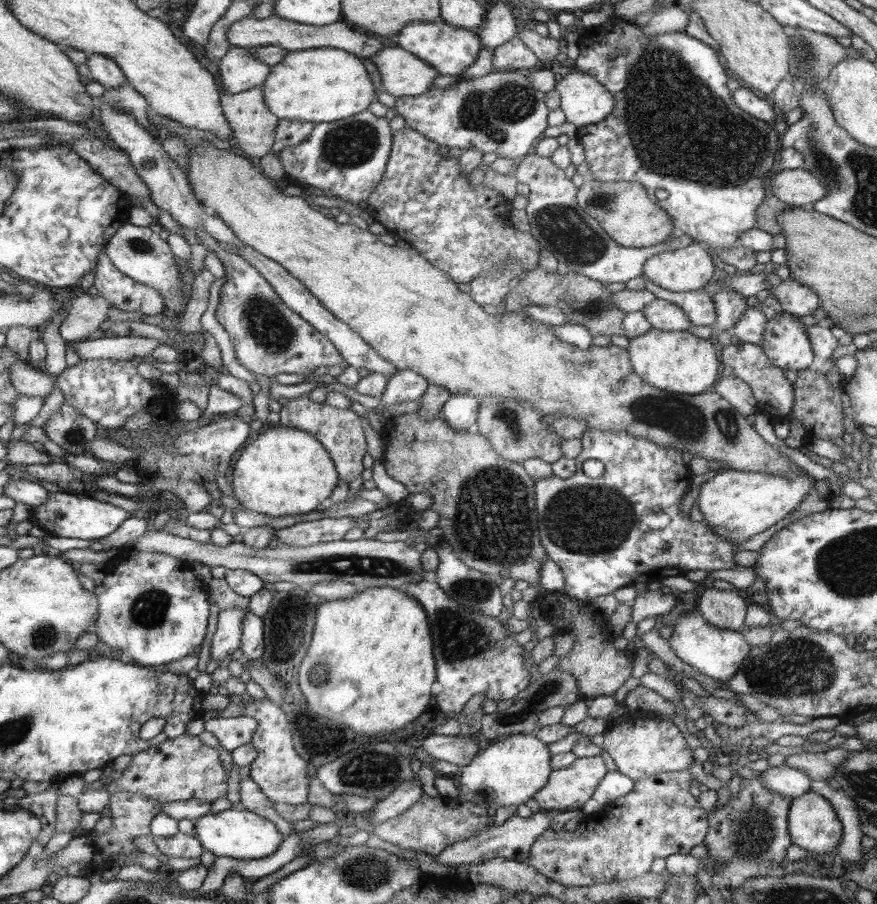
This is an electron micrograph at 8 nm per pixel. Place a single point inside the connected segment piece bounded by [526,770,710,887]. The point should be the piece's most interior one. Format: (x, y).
(659, 818)

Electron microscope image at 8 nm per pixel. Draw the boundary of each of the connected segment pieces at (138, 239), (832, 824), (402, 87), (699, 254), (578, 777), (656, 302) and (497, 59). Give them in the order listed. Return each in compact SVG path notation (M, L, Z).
M130 222L123 224L114 236L111 236L110 242L106 244L106 252L111 257L112 265L119 272L127 274L132 280L139 281L140 284L146 284L150 288L158 288L163 293L163 299L167 308L174 310L179 314L184 310L186 300L182 298L182 286L180 286L180 266L176 264L174 255L170 252L170 247L166 240L162 240L156 232L148 227L140 227Z
M812 790L791 800L790 831L796 846L814 854L824 854L834 850L843 840L842 821L836 818L831 801Z
M400 46L384 47L371 59L378 67L384 90L396 97L424 95L439 76L435 66L428 65Z
M692 242L680 250L667 250L649 258L643 275L672 292L700 291L714 276L714 262L704 246Z
M602 755L592 758L577 758L570 767L553 770L547 786L534 797L544 811L556 813L568 810L582 810L583 803L587 803L595 791L598 790L608 768Z
M656 297L642 310L653 328L666 331L686 331L691 325L687 314L672 302Z
M515 36L508 42L494 49L493 72L530 69L538 66L534 62L534 52L531 52L520 37Z

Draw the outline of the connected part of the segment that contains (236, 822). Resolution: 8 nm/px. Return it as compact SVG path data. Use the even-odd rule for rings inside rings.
M233 807L222 812L210 812L198 818L194 833L204 850L213 852L217 857L228 856L236 859L259 859L274 855L284 840L283 833L267 817L250 812L248 809Z

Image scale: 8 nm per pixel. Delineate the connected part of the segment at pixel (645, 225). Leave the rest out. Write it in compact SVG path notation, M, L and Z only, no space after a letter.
M586 177L584 184L578 189L577 203L584 212L587 212L594 220L600 223L600 226L609 234L612 240L615 240L624 248L646 248L660 244L668 240L668 236L678 234L674 228L674 220L670 213L660 208L656 201L652 201L650 193L639 182L628 182L619 180L618 182L600 182L591 177Z

